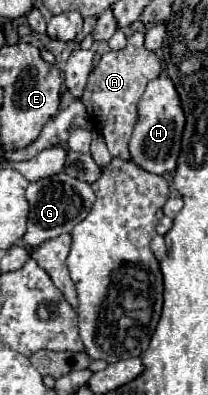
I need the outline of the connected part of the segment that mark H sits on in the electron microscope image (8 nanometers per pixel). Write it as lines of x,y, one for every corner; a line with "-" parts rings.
157,77
149,81
139,101
139,119
129,141
131,159
143,169
157,175
173,171
177,167
177,159
181,151
183,129
185,129
185,113
183,113
181,99
173,81
169,77

